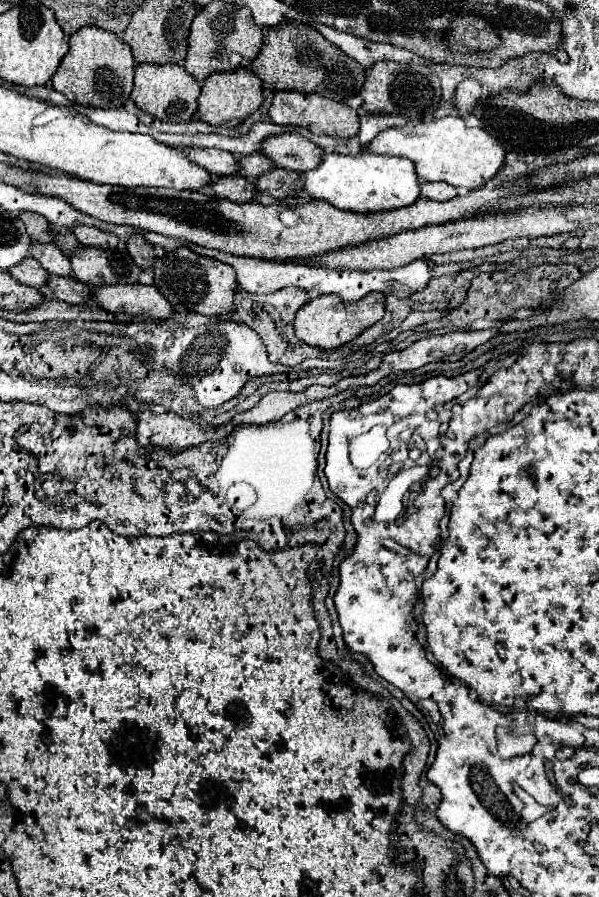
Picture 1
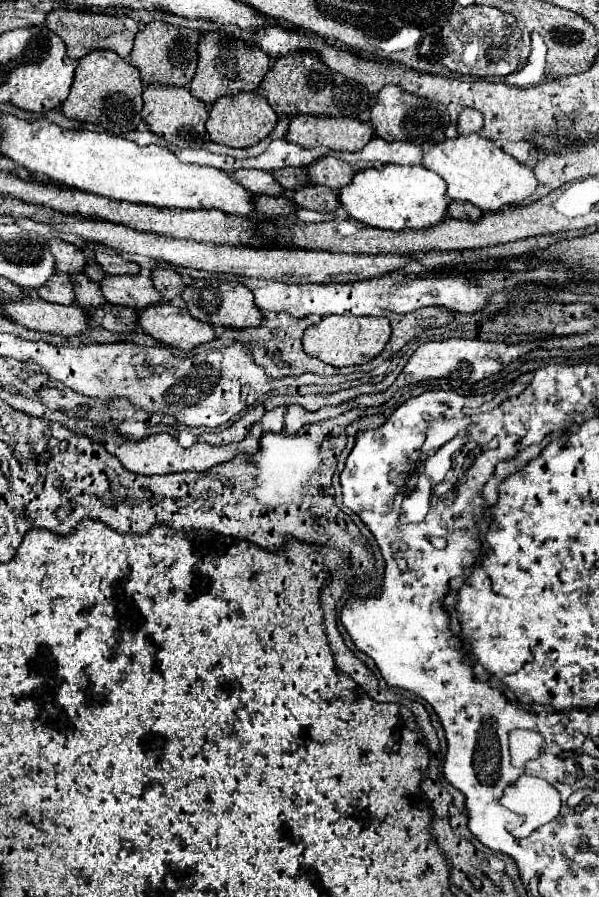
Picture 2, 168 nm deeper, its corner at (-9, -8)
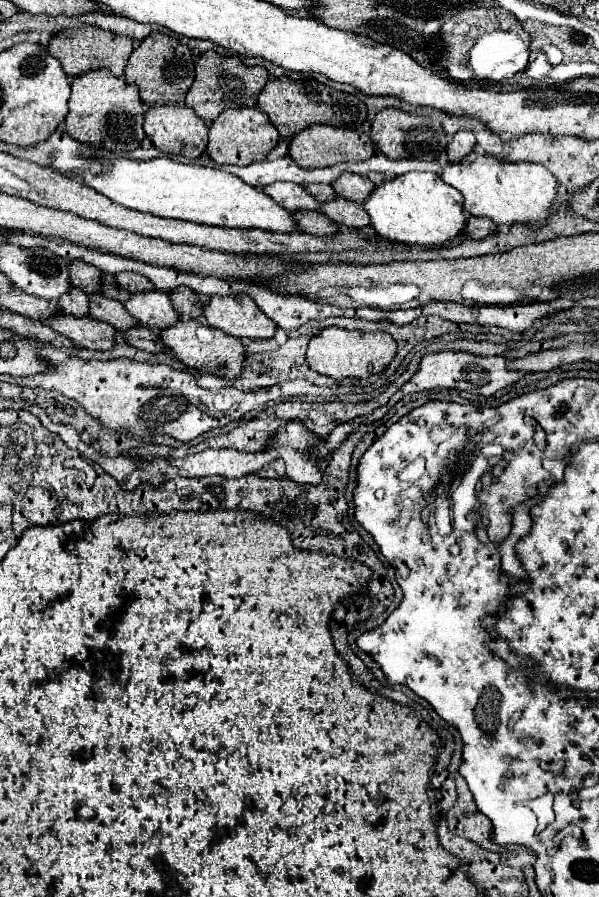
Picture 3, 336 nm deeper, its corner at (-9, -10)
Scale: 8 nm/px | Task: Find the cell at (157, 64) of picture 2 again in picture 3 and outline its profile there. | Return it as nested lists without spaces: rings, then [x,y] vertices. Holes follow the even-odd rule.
[[[153,32],[149,34],[131,54],[129,64],[125,68],[125,82],[135,84],[141,92],[141,102],[147,106],[159,106],[159,104],[181,104],[187,90],[193,82],[193,60],[191,50],[187,44],[161,34]]]

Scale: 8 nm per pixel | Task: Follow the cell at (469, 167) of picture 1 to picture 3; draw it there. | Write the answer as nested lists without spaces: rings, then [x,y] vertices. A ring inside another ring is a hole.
[[[471,152],[455,164],[445,164],[443,182],[457,188],[465,198],[465,212],[479,218],[489,218],[495,224],[525,224],[543,228],[551,218],[551,206],[557,198],[557,178],[543,166],[521,162],[511,164],[493,156],[479,156]]]

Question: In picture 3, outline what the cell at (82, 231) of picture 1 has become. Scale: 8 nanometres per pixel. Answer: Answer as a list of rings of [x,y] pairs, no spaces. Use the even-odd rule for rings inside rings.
[[[119,272],[115,278],[117,278],[119,286],[123,286],[129,294],[155,290],[155,286],[151,284],[151,280],[145,278],[145,276],[141,276],[141,274],[137,274],[137,272]]]

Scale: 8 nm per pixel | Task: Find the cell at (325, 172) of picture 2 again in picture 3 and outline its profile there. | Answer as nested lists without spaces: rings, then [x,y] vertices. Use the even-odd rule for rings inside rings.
[[[343,174],[335,184],[333,190],[347,200],[353,202],[363,202],[371,192],[373,192],[373,182],[367,176],[357,176],[357,174]]]

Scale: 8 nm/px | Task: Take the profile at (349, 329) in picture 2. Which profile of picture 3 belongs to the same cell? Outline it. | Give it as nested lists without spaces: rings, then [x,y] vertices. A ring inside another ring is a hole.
[[[337,326],[321,330],[311,338],[307,348],[307,364],[311,370],[331,376],[333,380],[341,378],[369,378],[371,374],[381,374],[397,354],[397,344],[387,332],[359,332],[343,330]]]

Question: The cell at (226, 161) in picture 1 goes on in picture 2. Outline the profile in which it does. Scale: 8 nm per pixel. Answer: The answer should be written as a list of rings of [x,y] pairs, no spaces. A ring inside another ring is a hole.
[[[231,170],[231,178],[235,178],[235,182],[239,182],[245,190],[251,190],[251,194],[273,196],[285,192],[279,182],[275,182],[273,176],[263,170]]]

